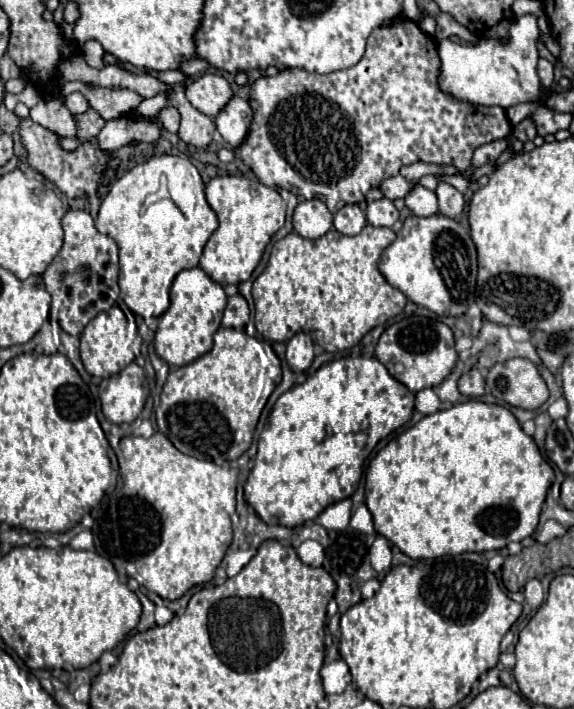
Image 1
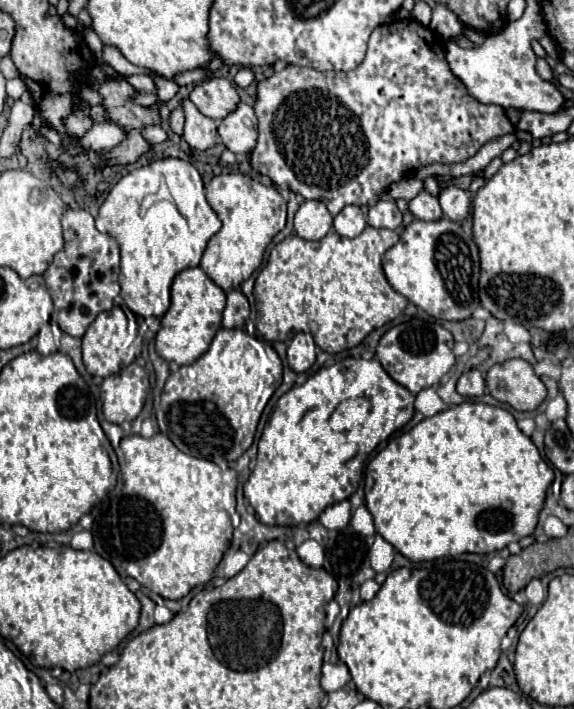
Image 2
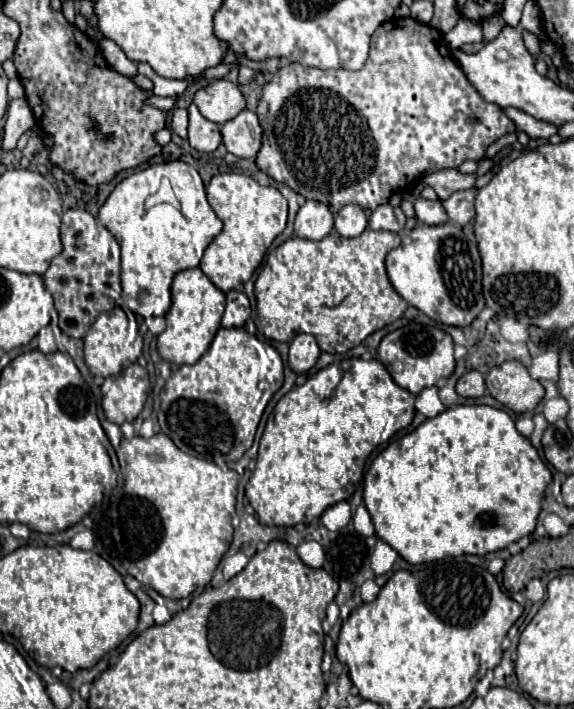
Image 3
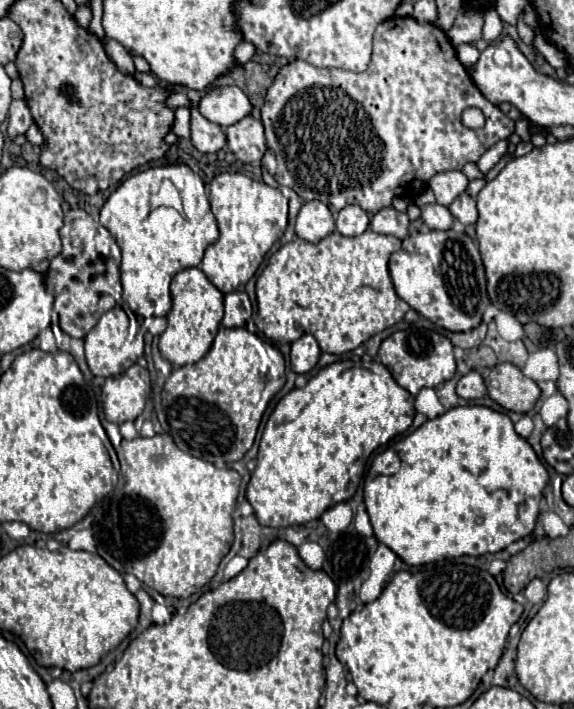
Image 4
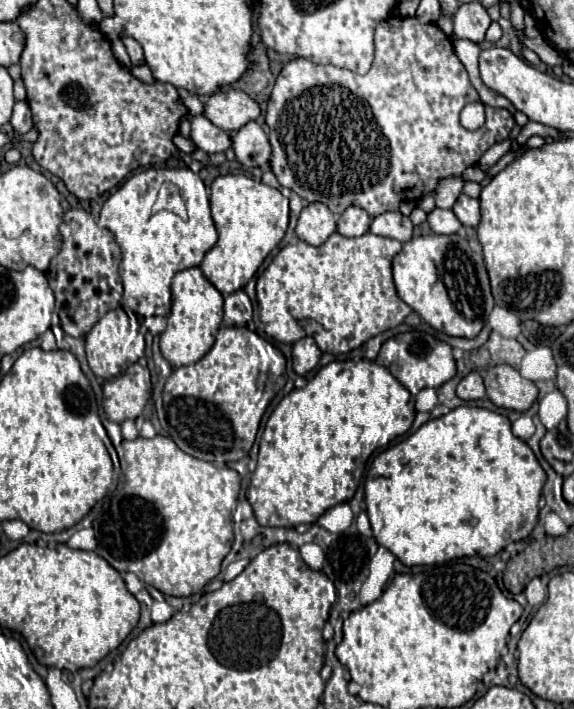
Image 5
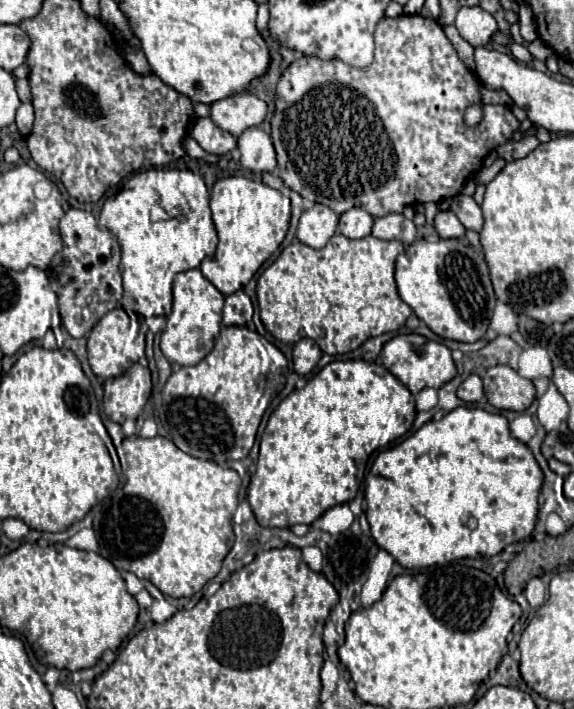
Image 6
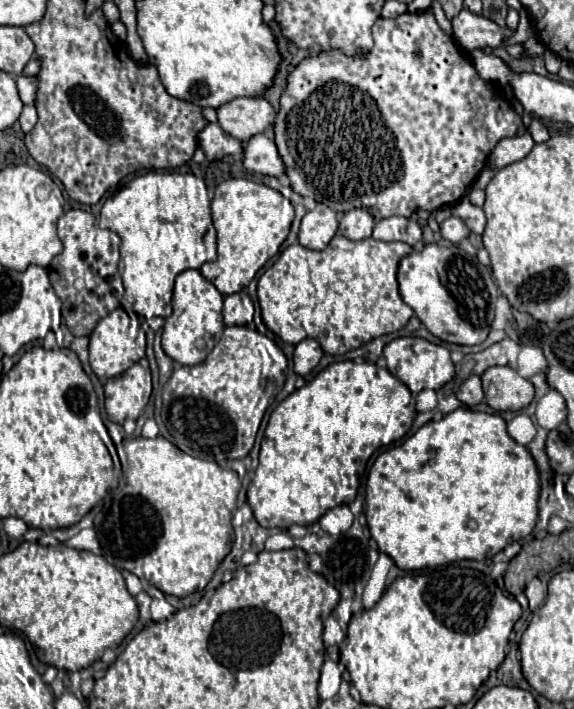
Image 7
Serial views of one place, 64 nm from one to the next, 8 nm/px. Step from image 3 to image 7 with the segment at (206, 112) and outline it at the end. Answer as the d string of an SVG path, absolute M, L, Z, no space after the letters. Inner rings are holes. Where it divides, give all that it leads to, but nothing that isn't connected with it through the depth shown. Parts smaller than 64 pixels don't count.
M236 98L218 108L218 124L240 142L266 132L276 118L276 108L266 98Z

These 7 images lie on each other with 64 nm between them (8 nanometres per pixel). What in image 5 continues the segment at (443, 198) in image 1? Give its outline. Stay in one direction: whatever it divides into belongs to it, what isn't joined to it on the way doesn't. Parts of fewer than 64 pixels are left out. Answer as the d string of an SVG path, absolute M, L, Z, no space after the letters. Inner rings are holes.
M460 194L456 198L456 204L452 208L452 212L456 214L456 218L464 224L464 226L472 226L476 228L480 224L480 204L476 198L470 198L466 194Z

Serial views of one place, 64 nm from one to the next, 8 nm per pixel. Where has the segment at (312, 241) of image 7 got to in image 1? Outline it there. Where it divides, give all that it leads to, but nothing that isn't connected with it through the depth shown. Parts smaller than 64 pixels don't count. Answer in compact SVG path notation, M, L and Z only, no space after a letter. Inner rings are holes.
M304 200L294 210L294 230L308 240L324 236L332 228L332 214L322 200Z

